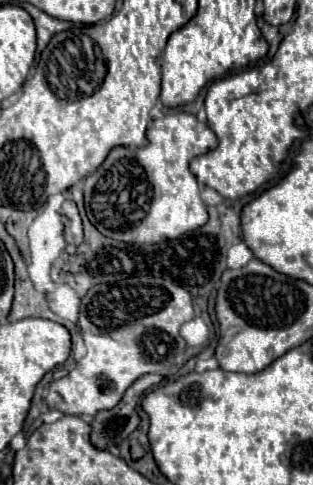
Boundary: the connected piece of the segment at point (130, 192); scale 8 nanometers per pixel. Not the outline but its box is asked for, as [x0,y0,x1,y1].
[84,112,218,244]

